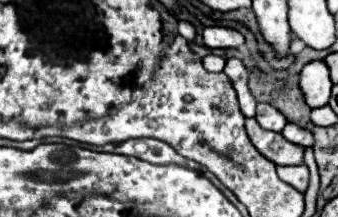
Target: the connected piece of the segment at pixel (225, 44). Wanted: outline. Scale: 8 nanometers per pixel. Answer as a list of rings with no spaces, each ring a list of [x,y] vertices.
[[[207,26],[203,30],[205,46],[209,48],[243,48],[245,36],[235,28],[225,26]]]

